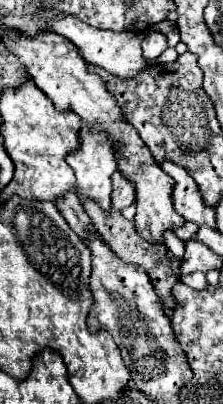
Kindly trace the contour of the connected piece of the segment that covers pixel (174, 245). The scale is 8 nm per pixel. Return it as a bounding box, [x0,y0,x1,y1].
[164,230,185,259]

